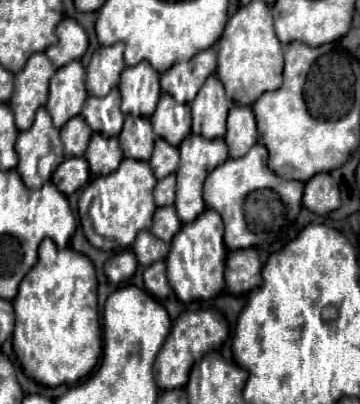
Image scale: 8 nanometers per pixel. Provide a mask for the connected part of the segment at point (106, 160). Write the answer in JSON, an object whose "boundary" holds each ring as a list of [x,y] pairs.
{"boundary":[[[94,133],[84,157],[90,165],[92,175],[110,175],[110,171],[116,171],[118,163],[122,161],[122,149],[116,137]]]}

